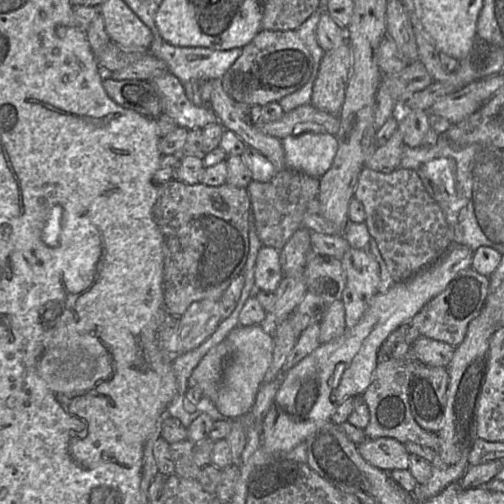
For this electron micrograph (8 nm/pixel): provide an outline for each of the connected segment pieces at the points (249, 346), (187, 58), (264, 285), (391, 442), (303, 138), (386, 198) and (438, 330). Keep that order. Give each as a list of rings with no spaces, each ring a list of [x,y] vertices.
[[[253,325],[235,327],[228,333],[226,340],[230,354],[214,404],[226,418],[236,419],[247,414],[255,403],[257,393],[263,384],[264,375],[272,360],[274,337],[267,327]]]
[[[154,34],[148,51],[164,61],[168,71],[184,85],[190,80],[221,79],[242,54],[243,48],[214,50],[207,47],[178,47]]]
[[[262,246],[257,253],[254,269],[256,291],[274,292],[283,278],[280,252],[275,248]]]
[[[367,438],[357,448],[368,463],[381,470],[406,470],[409,467],[409,452],[396,439]]]
[[[306,131],[281,140],[286,169],[294,169],[309,176],[321,177],[331,167],[338,150],[335,135]]]
[[[364,167],[362,172],[360,173],[360,176],[358,177],[356,188],[354,190],[354,198],[357,199],[359,202],[361,202],[361,204],[364,207],[365,215],[366,215],[365,224],[368,228],[368,232],[370,236],[375,240],[378,249],[380,251],[380,254],[386,263],[388,271],[395,282],[405,281],[413,277],[417,273],[434,265],[447,253],[447,251],[453,244],[453,236],[441,207],[428,194],[420,177],[413,170],[398,168],[388,173],[382,173]]]
[[[472,267],[459,272],[448,286],[422,310],[419,323],[420,335],[444,342],[456,348],[464,340],[469,324],[480,314],[489,291],[489,277],[476,272]]]

